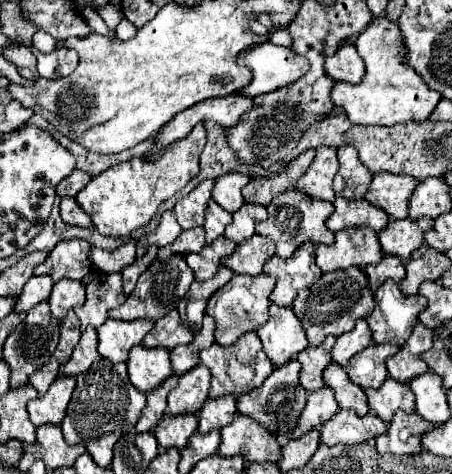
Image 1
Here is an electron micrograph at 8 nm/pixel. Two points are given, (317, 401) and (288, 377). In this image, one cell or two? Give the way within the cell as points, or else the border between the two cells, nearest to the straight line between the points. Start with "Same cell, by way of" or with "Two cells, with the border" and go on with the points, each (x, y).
Two cells, with the border (291, 439), (293, 427), (296, 427), (297, 419), (300, 417), (301, 411), (304, 410), (307, 393)

